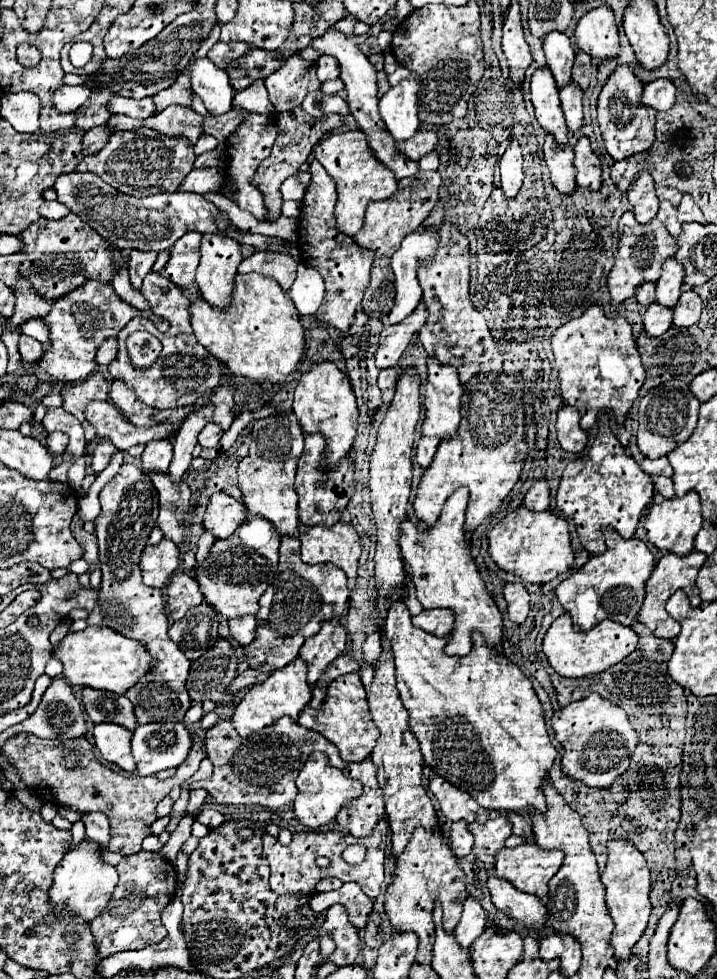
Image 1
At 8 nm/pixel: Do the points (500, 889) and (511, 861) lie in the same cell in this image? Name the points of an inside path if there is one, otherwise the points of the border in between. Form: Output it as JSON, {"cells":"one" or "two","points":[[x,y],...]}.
{"cells":"two","points":[[493,866],[494,875],[497,878],[504,878],[518,891],[534,894],[537,898],[543,900]]}

